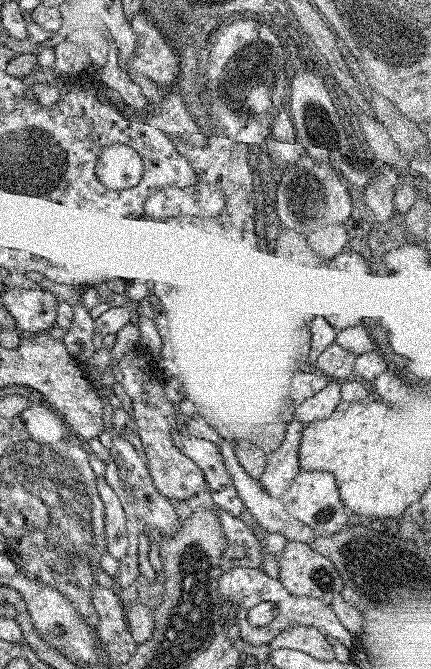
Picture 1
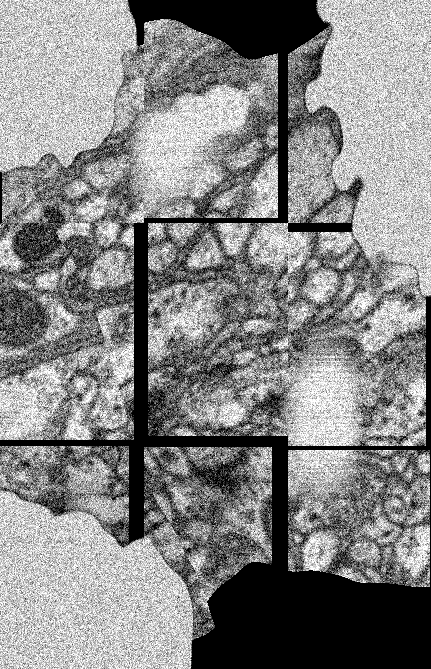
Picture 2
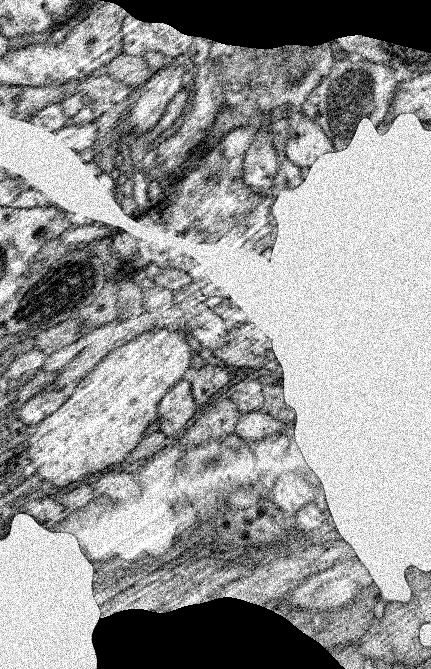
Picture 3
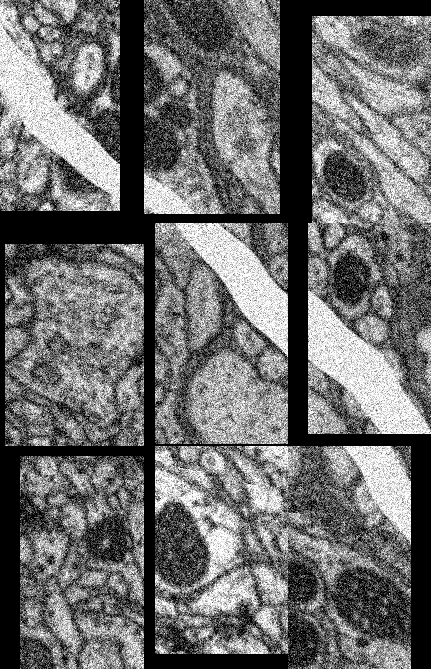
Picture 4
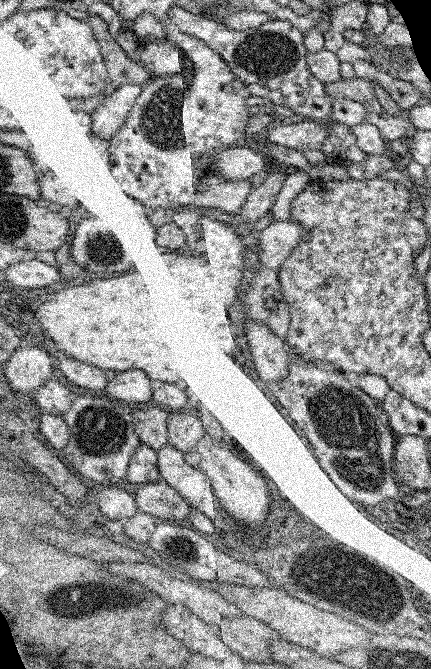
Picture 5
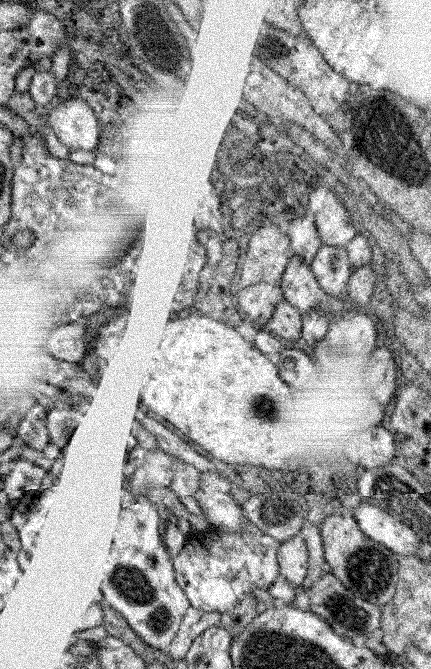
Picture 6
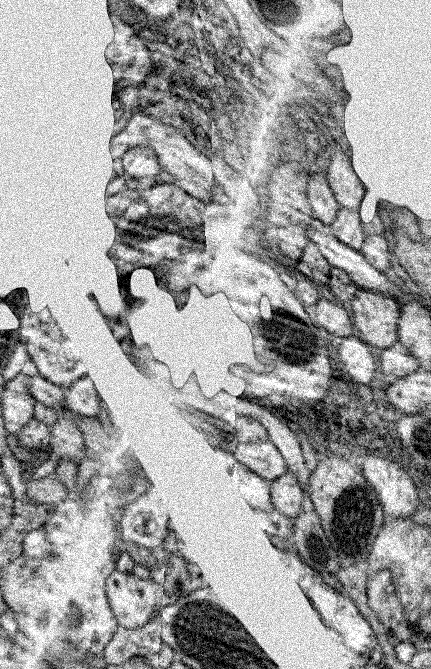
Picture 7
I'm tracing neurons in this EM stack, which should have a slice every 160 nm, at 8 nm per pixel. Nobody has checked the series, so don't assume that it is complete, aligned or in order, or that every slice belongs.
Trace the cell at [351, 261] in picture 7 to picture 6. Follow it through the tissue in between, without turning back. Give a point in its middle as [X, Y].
[300, 288]

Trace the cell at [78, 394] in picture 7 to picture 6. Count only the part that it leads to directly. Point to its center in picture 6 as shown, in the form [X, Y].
[68, 343]

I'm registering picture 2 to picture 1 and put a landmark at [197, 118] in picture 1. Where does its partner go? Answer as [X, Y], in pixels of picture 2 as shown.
[25, 360]

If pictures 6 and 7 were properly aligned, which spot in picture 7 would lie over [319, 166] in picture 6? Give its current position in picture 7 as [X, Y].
[332, 108]

